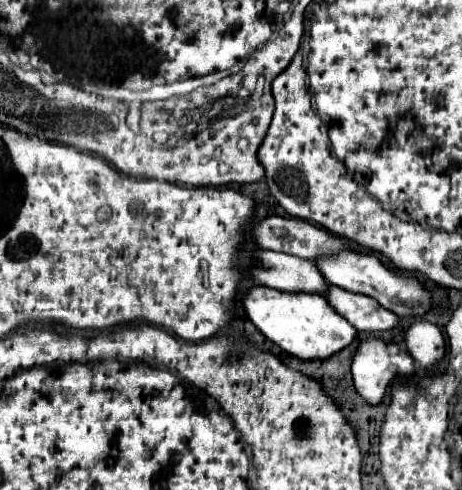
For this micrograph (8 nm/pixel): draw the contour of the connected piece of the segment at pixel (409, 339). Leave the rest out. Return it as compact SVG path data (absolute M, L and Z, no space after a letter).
M414 319L406 331L406 347L422 369L436 367L446 355L446 343L440 329L424 319Z

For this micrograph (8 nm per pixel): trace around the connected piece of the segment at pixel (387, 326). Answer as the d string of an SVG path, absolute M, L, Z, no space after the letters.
M330 287L326 297L328 297L330 305L344 319L348 319L352 325L356 325L356 329L360 333L370 333L370 335L384 333L384 331L390 331L400 325L400 319L392 311L382 309L382 305L372 297L348 293L340 287Z

